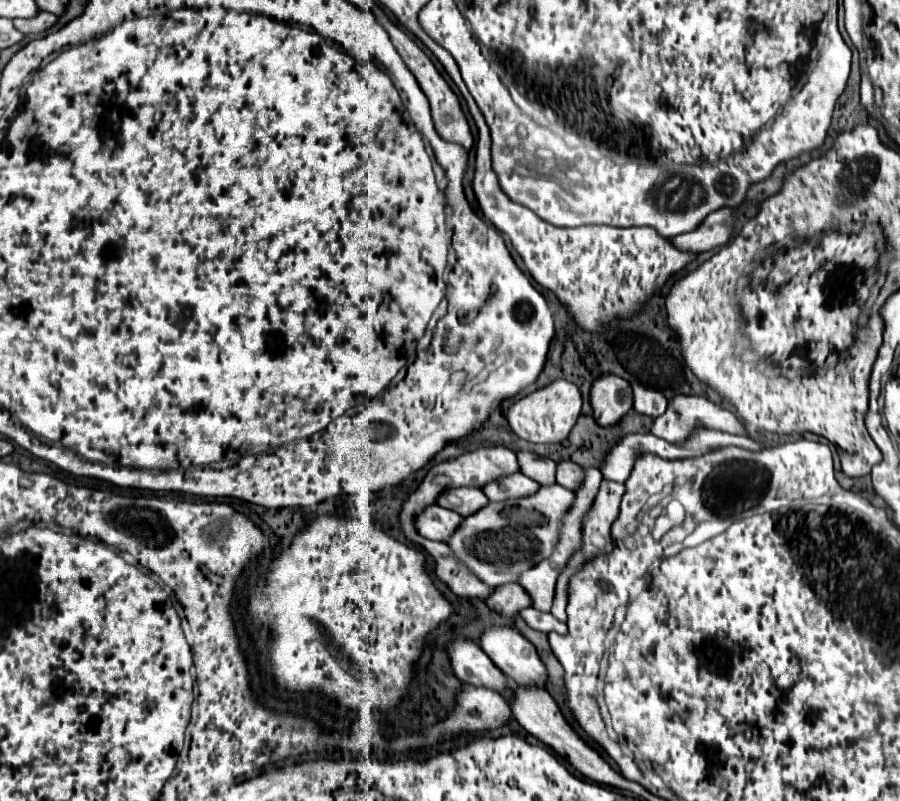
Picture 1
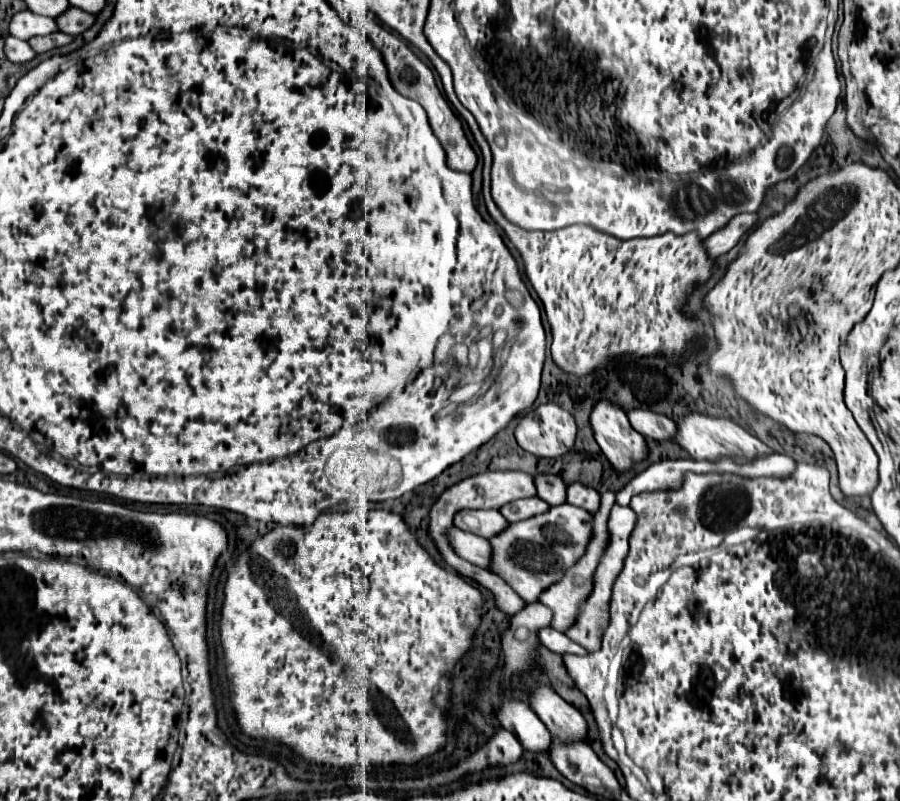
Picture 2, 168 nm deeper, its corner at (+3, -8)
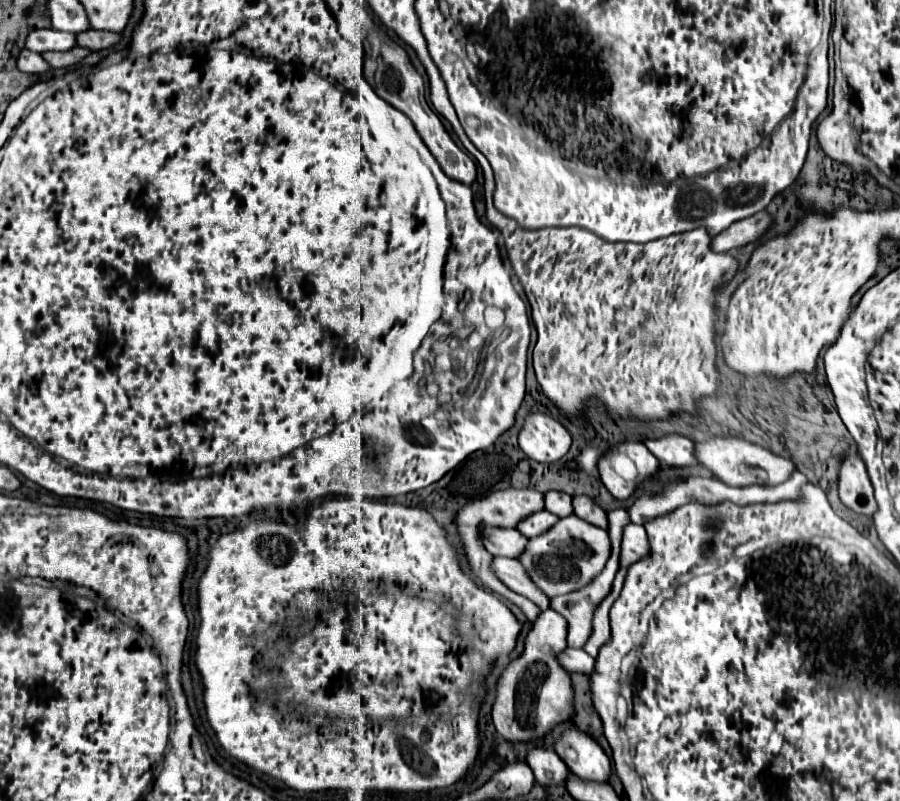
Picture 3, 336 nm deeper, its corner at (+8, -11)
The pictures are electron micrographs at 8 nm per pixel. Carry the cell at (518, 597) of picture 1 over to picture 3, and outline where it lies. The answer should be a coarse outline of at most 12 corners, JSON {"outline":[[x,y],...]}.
{"outline":[[566,620],[532,622],[496,680],[492,722],[538,742],[572,714]]}

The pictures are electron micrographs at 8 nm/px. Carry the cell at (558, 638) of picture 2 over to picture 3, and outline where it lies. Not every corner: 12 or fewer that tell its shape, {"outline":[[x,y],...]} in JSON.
{"outline":[[566,648],[556,654],[568,672],[590,674],[594,658],[584,650]]}

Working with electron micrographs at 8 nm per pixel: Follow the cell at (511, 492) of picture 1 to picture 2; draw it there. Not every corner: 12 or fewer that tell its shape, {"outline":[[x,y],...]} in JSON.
{"outline":[[539,497],[519,499],[501,509],[509,523],[549,511]]}

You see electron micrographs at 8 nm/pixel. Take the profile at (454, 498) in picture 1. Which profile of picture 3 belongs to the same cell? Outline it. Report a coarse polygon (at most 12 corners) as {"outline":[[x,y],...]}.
{"outline":[[488,526],[482,544],[494,556],[516,558],[528,538],[516,528]]}

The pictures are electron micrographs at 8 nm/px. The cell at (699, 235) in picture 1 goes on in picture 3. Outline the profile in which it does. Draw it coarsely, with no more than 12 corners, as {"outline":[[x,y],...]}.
{"outline":[[768,212],[732,224],[712,238],[714,252],[754,242],[772,224]]}

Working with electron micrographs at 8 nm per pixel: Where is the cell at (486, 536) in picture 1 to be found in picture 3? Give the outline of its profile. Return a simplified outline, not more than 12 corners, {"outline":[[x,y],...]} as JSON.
{"outline":[[576,518],[530,538],[518,562],[554,598],[604,568],[608,532]]}

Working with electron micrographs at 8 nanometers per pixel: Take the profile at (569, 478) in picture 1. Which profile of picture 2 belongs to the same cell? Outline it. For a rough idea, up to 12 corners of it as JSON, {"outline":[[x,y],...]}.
{"outline":[[581,483],[567,487],[567,503],[597,513],[601,495]]}

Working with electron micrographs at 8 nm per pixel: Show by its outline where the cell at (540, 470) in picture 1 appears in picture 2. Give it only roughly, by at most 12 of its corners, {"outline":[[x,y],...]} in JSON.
{"outline":[[557,475],[535,477],[537,497],[549,505],[567,501],[567,485]]}

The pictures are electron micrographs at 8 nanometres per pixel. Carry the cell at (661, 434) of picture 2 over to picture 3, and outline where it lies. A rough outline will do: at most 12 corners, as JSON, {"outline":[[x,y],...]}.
{"outline":[[680,434],[644,438],[668,466],[692,466],[694,442]]}

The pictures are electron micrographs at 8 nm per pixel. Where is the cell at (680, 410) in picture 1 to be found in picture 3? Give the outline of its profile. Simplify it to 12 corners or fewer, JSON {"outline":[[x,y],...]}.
{"outline":[[738,436],[696,442],[728,486],[780,484],[794,464]]}

